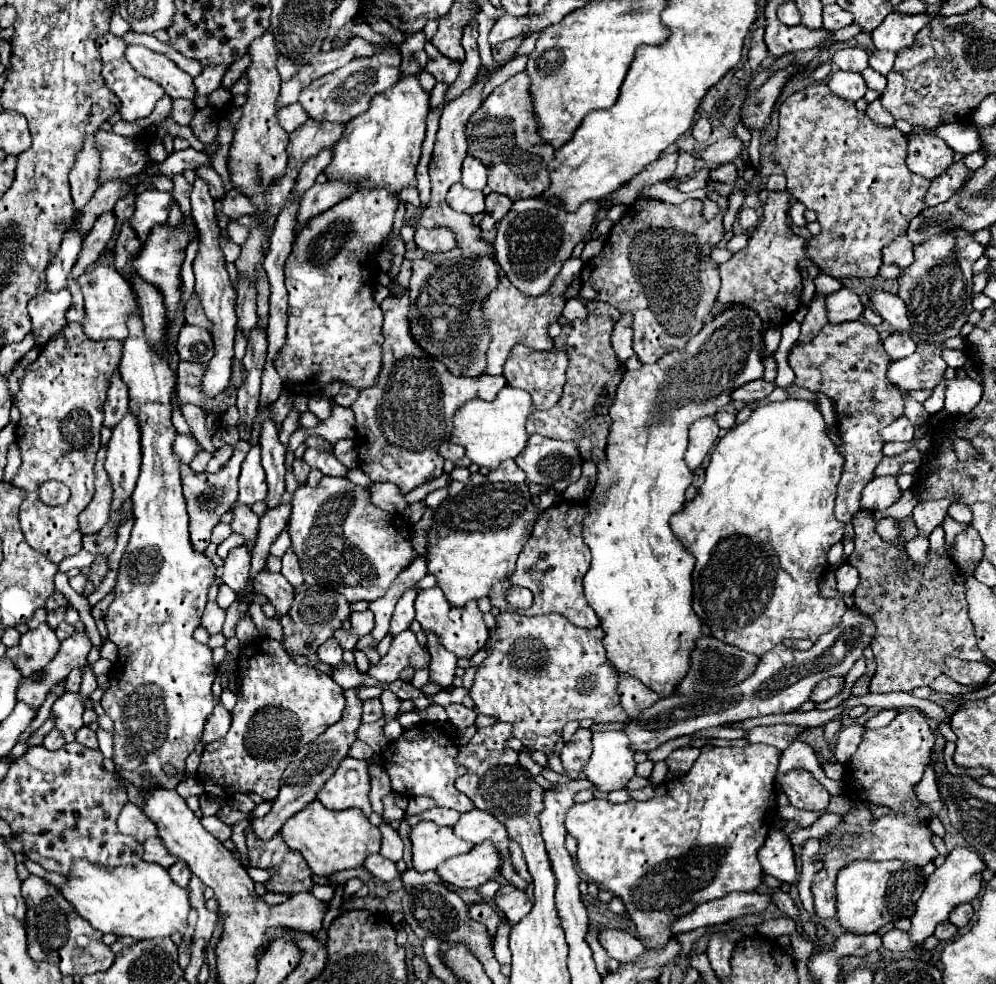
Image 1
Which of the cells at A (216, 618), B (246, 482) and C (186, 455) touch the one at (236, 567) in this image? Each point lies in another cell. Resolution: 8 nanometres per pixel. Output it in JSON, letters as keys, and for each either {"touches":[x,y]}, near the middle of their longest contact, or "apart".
{"A":"apart","B":"apart","C":"apart"}

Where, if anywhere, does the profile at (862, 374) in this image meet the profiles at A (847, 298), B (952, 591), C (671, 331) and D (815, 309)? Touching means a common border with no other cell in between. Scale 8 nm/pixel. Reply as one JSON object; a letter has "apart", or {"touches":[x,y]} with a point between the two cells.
{"A":{"touches":[842,323]},"B":{"touches":[854,513]},"C":"apart","D":{"touches":[813,338]}}

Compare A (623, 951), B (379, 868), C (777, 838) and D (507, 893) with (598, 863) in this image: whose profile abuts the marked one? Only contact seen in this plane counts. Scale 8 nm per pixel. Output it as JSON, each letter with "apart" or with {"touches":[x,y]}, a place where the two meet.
{"A":{"touches":[640,942]},"B":"apart","C":{"touches":[759,850]},"D":"apart"}

